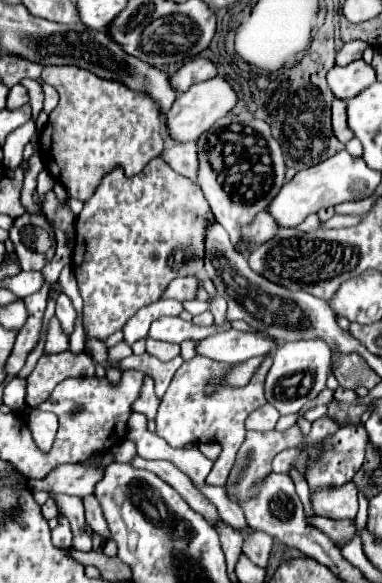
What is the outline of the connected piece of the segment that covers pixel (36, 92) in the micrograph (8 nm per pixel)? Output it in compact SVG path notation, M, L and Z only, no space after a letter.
M24 80L24 82L20 82L26 90L28 90L28 96L30 96L30 106L32 106L32 118L36 120L38 118L38 112L42 110L42 100L44 100L44 94L42 94L42 86L40 84L36 84L36 82L28 82L28 80Z

